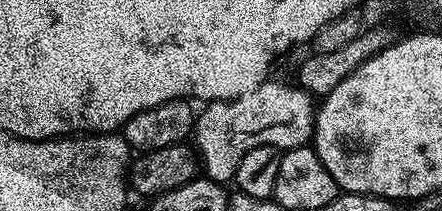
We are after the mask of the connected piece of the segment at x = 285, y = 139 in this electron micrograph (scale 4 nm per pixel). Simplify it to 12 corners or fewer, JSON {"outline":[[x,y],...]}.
{"outline":[[269,81],[195,116],[203,174],[235,180],[258,145],[303,147],[317,104]]}

